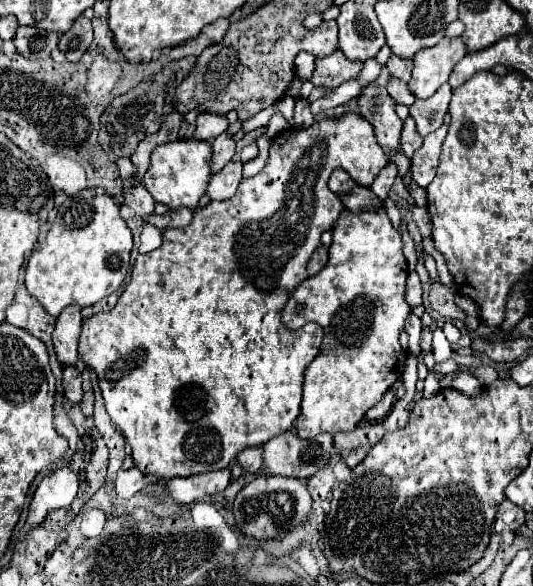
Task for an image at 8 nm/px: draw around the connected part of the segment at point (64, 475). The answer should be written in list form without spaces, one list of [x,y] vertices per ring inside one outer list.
[[[69,463],[59,465],[47,477],[43,477],[29,507],[27,529],[33,529],[35,525],[39,525],[53,509],[71,505],[71,501],[77,495],[77,485],[79,485],[77,475],[73,473]]]

